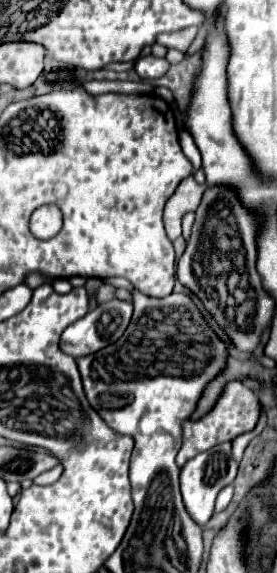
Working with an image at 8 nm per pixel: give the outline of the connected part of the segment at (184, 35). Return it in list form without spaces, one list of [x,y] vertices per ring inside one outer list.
[[[185,28],[185,30],[179,30],[179,32],[167,32],[167,34],[161,34],[159,36],[159,44],[165,46],[165,48],[175,48],[175,50],[181,50],[185,52],[191,42],[195,40],[197,36],[197,28]]]

